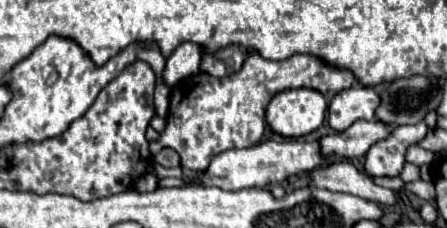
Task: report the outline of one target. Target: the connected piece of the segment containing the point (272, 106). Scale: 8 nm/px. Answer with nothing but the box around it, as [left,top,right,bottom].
[265,90,327,138]

